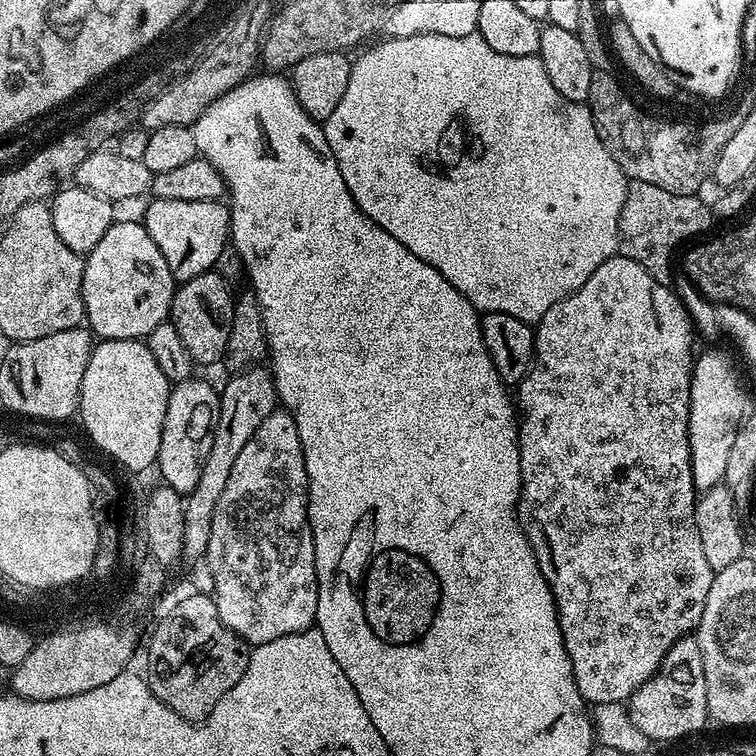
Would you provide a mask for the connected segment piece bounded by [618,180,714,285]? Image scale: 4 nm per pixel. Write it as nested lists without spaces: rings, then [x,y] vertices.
[[[631,181],[626,194],[626,202],[622,202],[622,214],[620,215],[620,246],[619,255],[638,262],[658,282],[666,285],[673,283],[674,269],[672,270],[672,255],[676,247],[683,240],[691,236],[700,236],[714,223],[713,209],[700,201],[699,195],[683,196],[682,194],[670,194],[670,190],[662,190],[662,186],[650,186],[650,182]]]

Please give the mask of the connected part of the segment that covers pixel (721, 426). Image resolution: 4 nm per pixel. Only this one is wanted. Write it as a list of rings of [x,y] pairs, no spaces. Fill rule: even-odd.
[[[712,348],[695,357],[690,382],[690,418],[688,419],[688,441],[690,442],[690,470],[694,474],[697,493],[721,483],[726,474],[726,462],[730,462],[730,446],[738,434],[744,412],[745,381],[740,381],[740,372],[728,352]]]

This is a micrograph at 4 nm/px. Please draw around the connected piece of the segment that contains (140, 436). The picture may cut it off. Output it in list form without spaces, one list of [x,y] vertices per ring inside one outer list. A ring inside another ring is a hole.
[[[143,339],[100,340],[86,362],[86,374],[82,374],[78,420],[84,423],[88,436],[108,456],[113,456],[124,468],[132,472],[144,472],[160,459],[162,426],[166,422],[166,406],[170,381],[162,372],[154,354]]]

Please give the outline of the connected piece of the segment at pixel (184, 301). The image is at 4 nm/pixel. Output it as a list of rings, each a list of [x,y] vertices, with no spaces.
[[[213,270],[183,281],[172,299],[170,321],[177,328],[186,350],[197,365],[223,361],[228,350],[230,322],[234,322],[236,296],[232,288]]]

